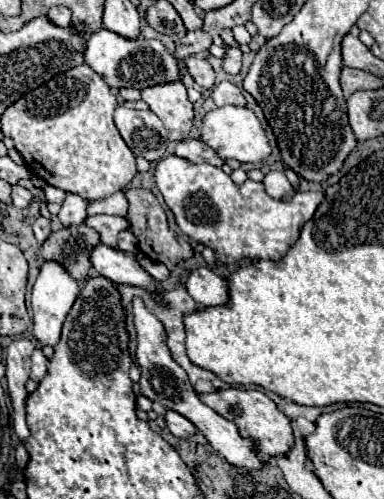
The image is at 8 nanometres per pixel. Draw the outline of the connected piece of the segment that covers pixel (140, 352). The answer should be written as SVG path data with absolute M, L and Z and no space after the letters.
M134 297L132 301L132 315L134 315L134 329L136 329L136 365L142 371L140 377L140 387L142 393L150 399L160 403L166 409L172 409L180 415L184 415L186 419L190 419L196 429L210 441L210 445L214 447L214 451L224 457L226 461L230 461L232 465L238 467L246 467L246 469L256 469L258 465L262 465L260 457L252 451L254 449L254 441L252 439L242 439L238 433L238 427L224 419L222 415L218 415L214 409L210 409L208 405L204 405L198 397L198 393L194 391L194 387L188 381L186 371L172 359L172 353L166 345L166 329L164 325L148 311L148 307L144 305L144 301L140 297Z

